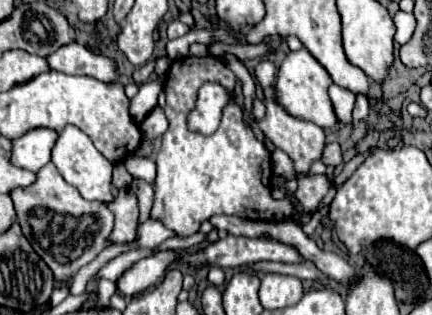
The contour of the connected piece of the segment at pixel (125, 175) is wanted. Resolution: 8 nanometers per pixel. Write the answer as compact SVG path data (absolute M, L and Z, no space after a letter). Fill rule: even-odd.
M123 163L114 165L114 169L112 172L112 184L116 188L120 189L128 187L132 181L133 178L123 166Z

